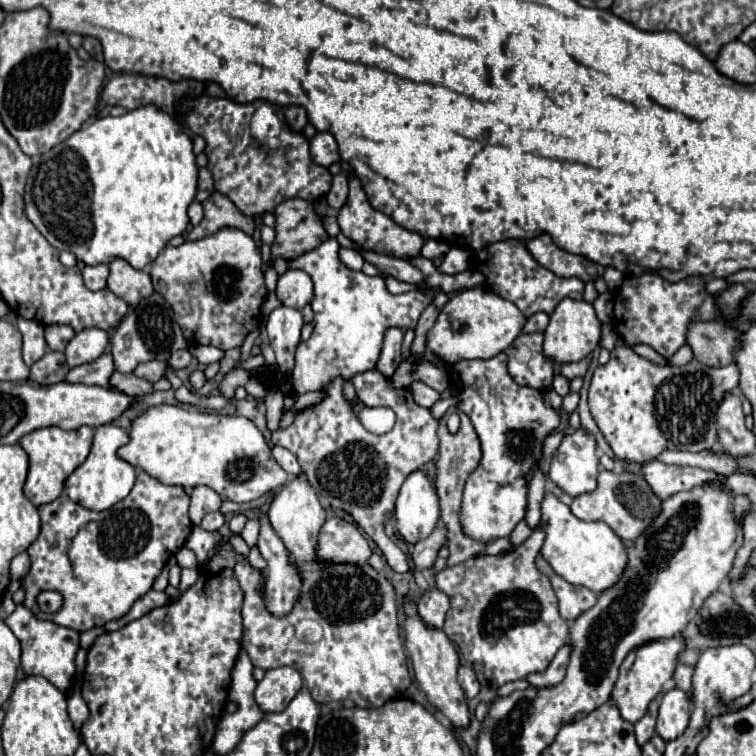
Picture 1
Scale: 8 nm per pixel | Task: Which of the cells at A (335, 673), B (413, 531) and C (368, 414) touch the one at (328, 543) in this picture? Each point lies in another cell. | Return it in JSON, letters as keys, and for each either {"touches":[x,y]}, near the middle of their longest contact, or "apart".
{"A":{"touches":[329,561]},"B":"apart","C":"apart"}

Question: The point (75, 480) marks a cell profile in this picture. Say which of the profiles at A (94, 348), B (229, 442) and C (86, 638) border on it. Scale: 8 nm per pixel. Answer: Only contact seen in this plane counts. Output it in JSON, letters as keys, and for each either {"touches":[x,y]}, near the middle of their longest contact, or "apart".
{"A":"apart","B":{"touches":[123,458]},"C":"apart"}

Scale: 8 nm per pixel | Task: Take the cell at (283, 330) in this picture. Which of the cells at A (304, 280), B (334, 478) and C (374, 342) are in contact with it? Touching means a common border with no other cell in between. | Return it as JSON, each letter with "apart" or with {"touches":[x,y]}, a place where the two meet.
{"A":{"touches":[291,306]},"B":"apart","C":{"touches":[294,357]}}

